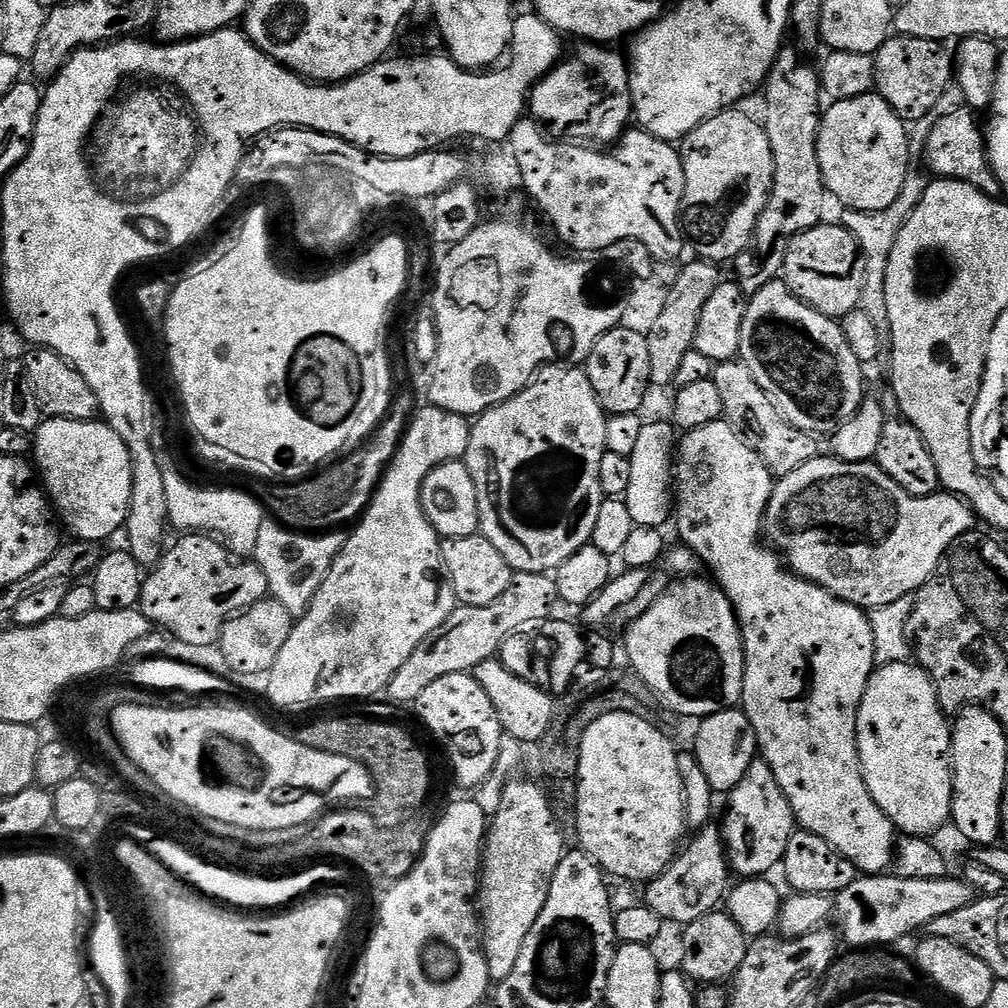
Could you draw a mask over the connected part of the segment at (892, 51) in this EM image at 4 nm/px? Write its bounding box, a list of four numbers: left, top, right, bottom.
[876,38,954,121]

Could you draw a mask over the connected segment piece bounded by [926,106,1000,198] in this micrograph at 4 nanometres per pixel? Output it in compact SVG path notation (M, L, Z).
M960 107L942 117L931 130L926 146L926 158L932 173L941 179L961 180L969 187L975 187L985 196L997 197L999 184L988 163L986 138L983 129L976 124L977 117L967 108Z

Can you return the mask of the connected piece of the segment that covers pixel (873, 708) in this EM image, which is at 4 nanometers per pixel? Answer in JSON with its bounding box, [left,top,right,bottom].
[856,663,952,838]

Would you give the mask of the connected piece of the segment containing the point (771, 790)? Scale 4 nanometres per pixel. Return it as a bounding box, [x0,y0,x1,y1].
[722,762,798,880]

